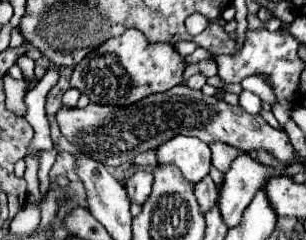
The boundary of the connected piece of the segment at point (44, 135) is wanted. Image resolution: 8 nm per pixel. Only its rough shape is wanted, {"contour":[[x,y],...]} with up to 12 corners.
{"contour":[[59,69],[45,77],[25,97],[27,121],[33,127],[24,159],[37,149],[53,149],[45,99]]}

